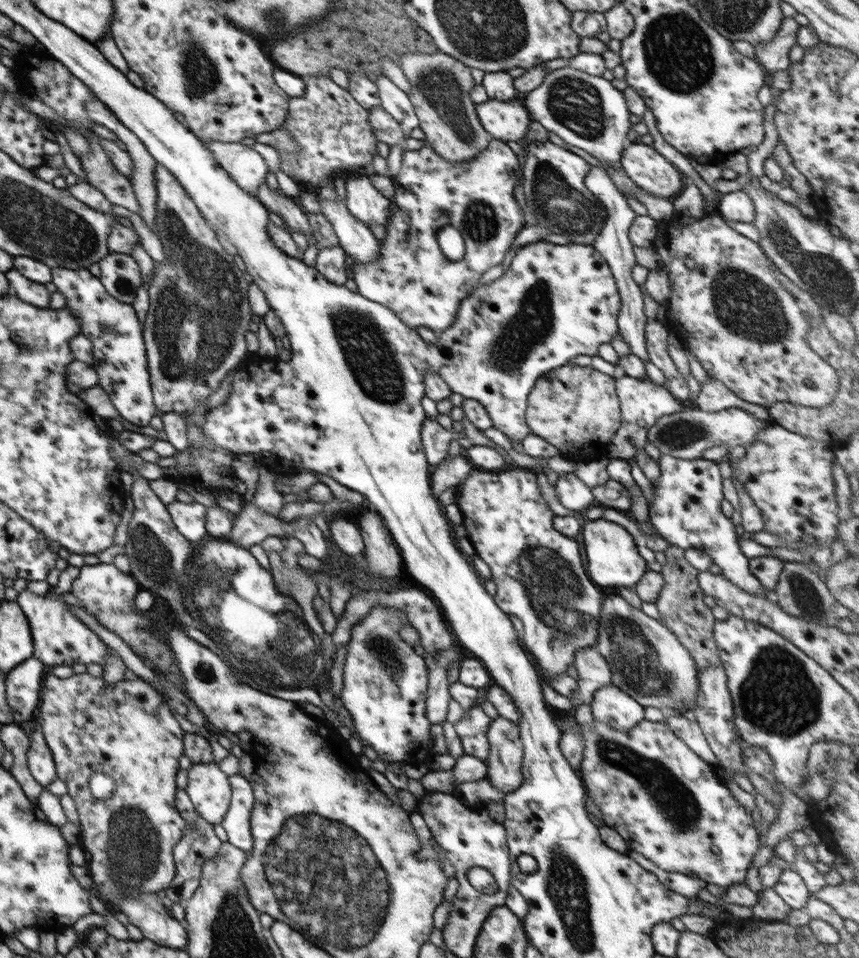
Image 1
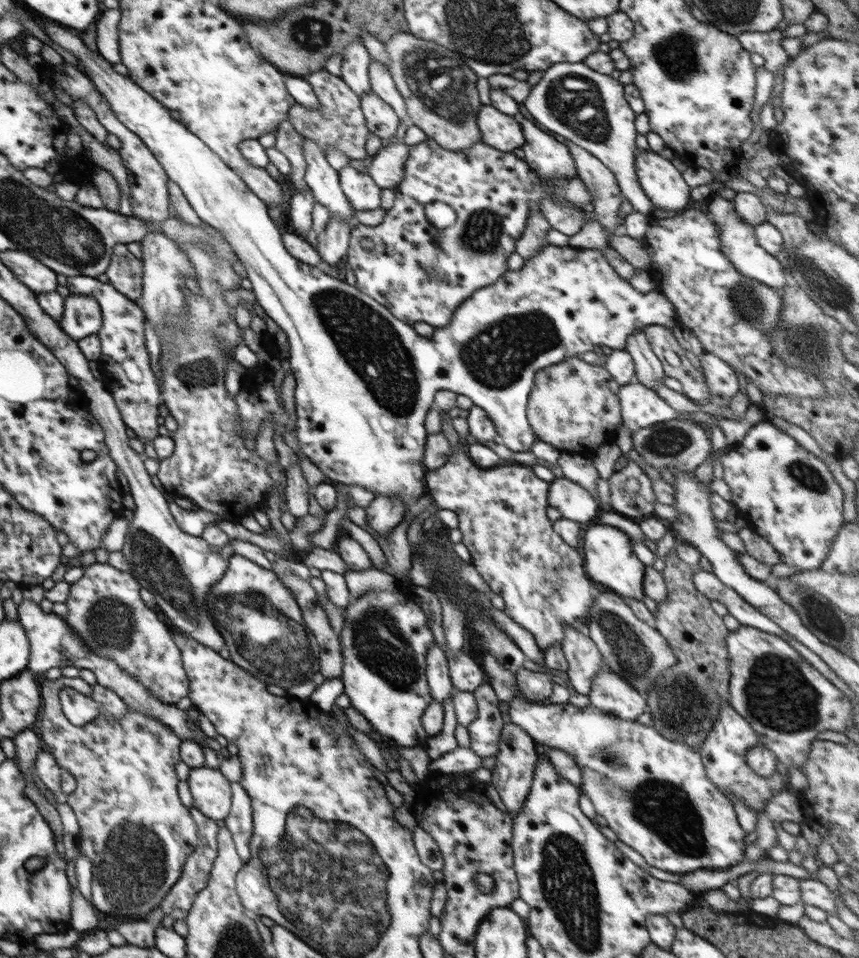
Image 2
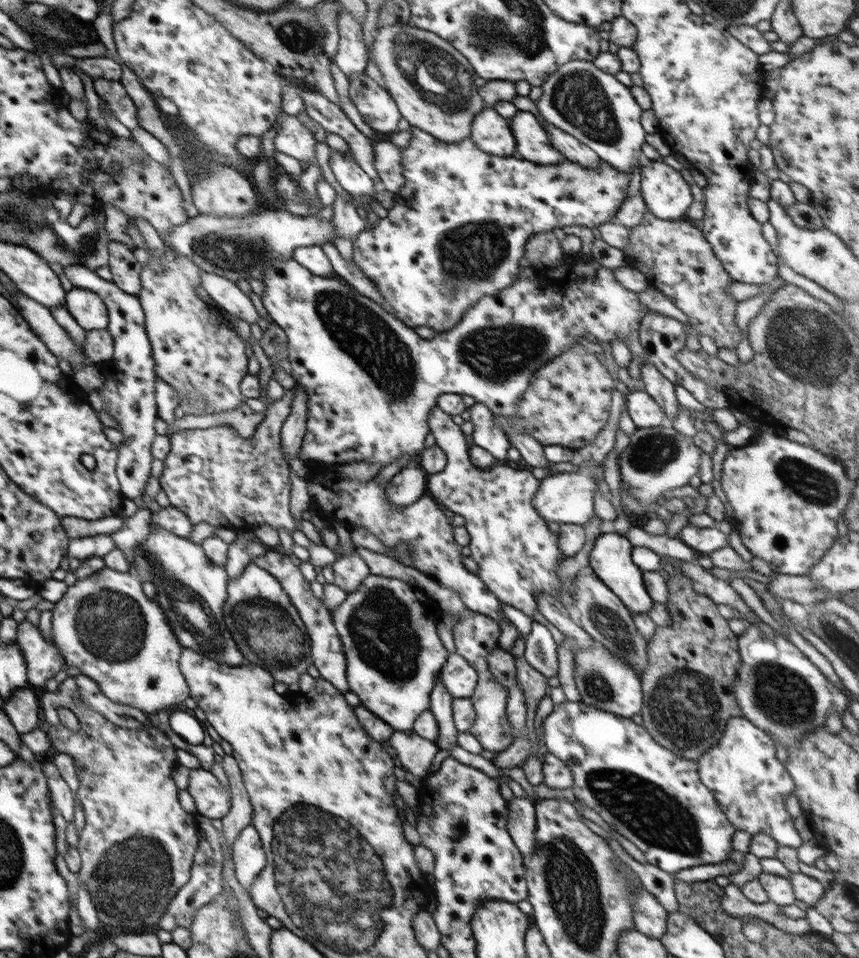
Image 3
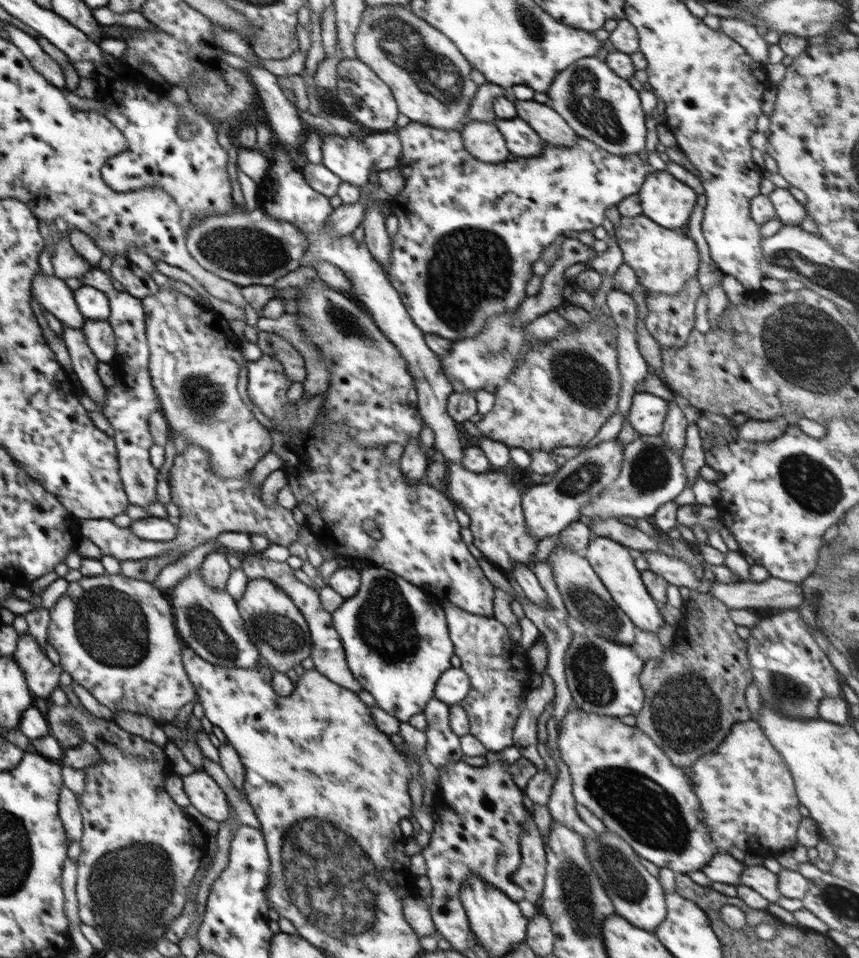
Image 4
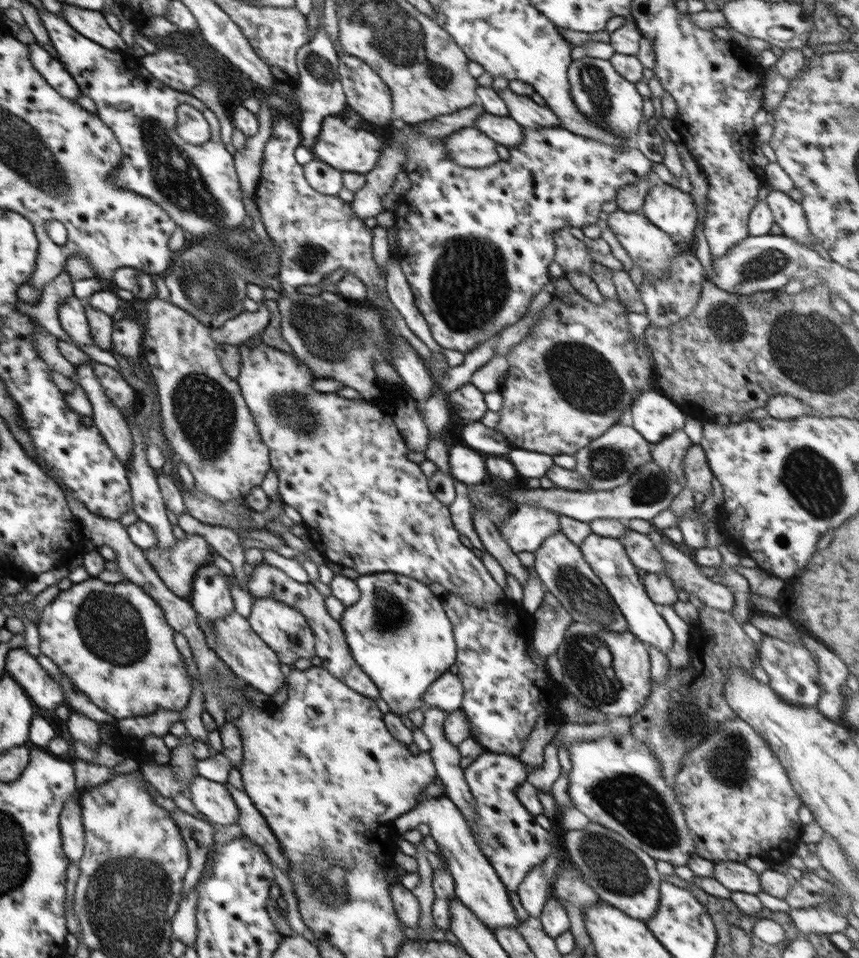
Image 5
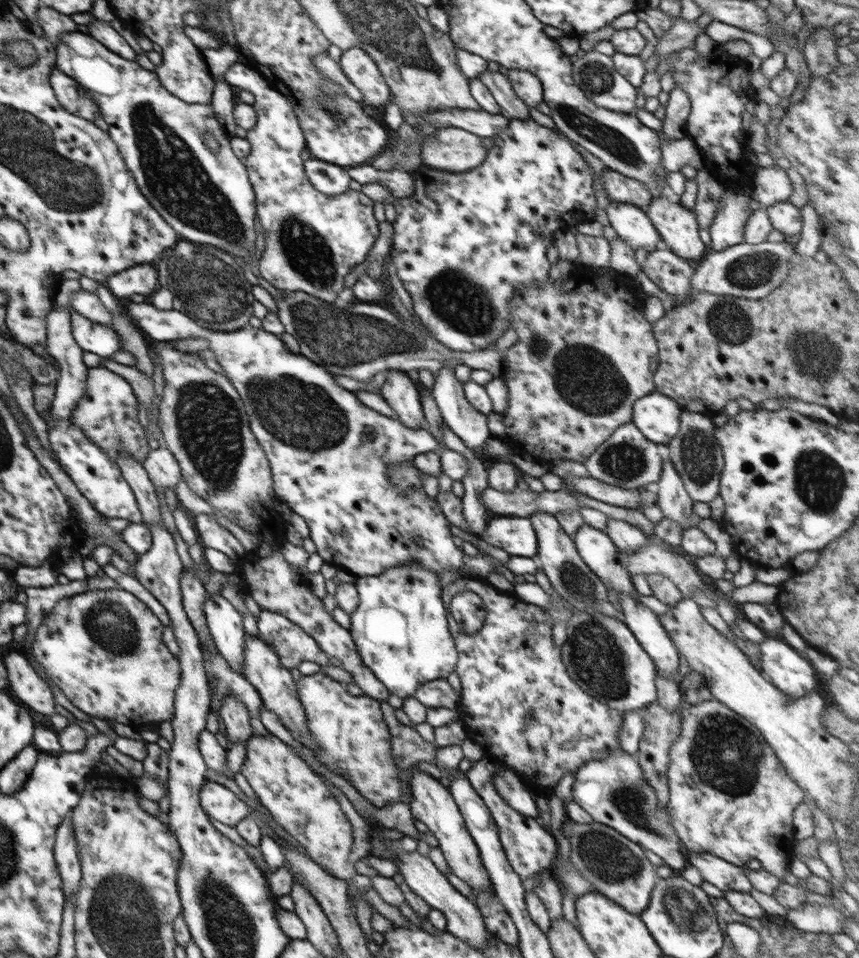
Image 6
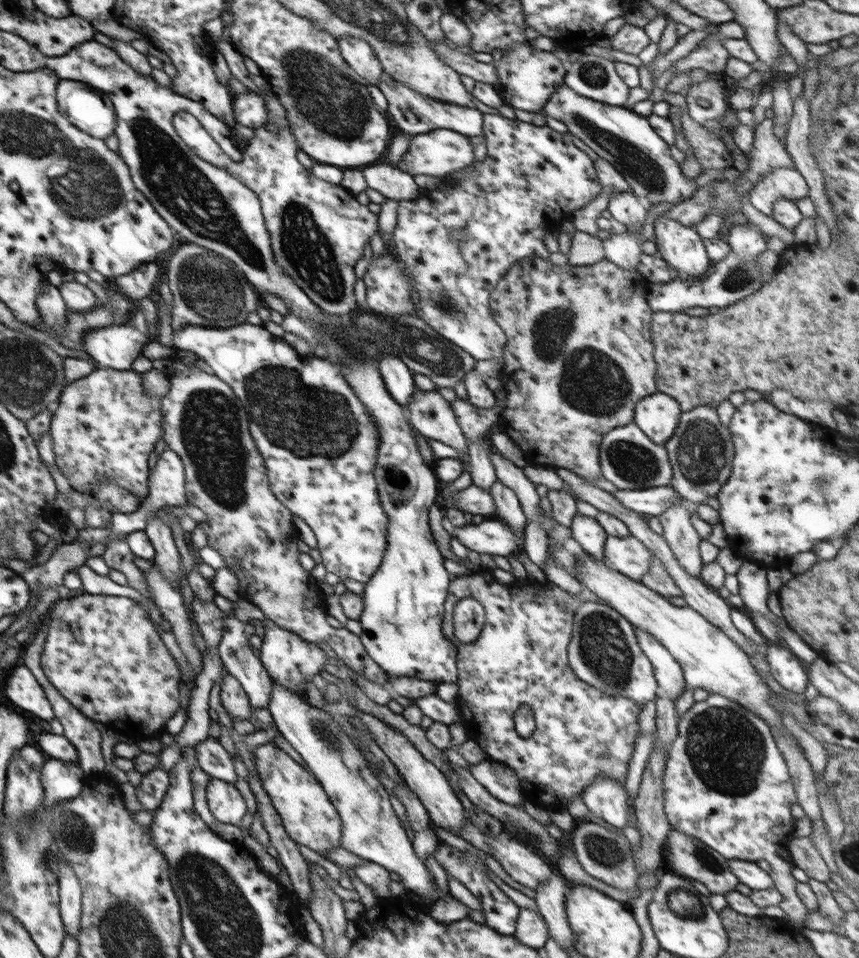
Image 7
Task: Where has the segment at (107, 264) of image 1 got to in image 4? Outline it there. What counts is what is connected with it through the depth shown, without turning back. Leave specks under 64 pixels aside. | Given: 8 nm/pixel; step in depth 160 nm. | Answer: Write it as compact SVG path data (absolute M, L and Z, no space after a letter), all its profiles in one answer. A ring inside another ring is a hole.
M114 257L109 274L124 286L124 290L128 294L136 298L143 299L145 296L152 296L159 291L159 286L152 276L146 274L127 257Z

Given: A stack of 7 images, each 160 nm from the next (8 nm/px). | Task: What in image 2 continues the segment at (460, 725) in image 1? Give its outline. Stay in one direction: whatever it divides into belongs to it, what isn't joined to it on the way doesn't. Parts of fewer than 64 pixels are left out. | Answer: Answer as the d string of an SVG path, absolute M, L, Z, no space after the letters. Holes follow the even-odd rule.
M484 681L473 693L479 713L467 726L471 744L468 748L482 758L495 756L499 751L500 731L505 724L498 707L501 700L488 681Z

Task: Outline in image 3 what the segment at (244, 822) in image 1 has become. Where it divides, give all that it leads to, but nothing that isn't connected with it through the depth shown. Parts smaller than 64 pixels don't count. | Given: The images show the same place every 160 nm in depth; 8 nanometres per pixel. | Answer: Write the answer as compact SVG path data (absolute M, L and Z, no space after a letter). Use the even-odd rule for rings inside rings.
M250 824L240 831L232 843L235 875L239 883L250 894L255 878L261 874L267 864L258 831Z

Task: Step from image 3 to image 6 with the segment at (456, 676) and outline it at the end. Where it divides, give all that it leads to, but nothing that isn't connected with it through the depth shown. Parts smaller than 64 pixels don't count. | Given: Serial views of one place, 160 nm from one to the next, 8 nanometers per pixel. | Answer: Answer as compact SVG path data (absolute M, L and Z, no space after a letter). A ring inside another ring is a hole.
M438 678L421 684L415 691L414 697L427 708L449 708L458 710L460 693L454 691L447 679Z

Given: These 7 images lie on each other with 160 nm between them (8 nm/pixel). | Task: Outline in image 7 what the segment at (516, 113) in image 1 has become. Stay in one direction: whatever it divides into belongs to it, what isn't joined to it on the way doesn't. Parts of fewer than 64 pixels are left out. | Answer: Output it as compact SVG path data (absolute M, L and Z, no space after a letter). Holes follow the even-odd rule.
M438 129L426 134L413 135L407 151L401 156L396 166L413 177L418 174L428 174L428 176L444 178L446 175L472 165L475 161L469 137L453 130Z

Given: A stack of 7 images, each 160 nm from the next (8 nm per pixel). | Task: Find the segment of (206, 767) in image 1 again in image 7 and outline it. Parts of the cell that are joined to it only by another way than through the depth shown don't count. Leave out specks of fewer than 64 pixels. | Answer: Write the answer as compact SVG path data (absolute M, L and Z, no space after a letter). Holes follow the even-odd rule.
M212 777L205 795L210 812L218 822L240 826L246 814L246 803L234 783Z

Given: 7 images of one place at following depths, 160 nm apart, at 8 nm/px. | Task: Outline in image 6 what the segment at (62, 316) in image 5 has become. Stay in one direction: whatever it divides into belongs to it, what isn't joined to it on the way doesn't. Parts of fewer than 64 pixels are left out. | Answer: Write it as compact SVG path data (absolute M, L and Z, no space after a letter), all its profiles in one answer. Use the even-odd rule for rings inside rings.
M76 310L70 312L73 337L83 351L108 357L123 350L122 339L112 326L92 322Z

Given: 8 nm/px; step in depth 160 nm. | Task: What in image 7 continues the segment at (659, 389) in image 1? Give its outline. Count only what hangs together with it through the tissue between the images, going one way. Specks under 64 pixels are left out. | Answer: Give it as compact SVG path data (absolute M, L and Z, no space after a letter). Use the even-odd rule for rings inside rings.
M657 390L636 403L633 422L656 444L664 445L674 434L681 413L678 401L673 396Z

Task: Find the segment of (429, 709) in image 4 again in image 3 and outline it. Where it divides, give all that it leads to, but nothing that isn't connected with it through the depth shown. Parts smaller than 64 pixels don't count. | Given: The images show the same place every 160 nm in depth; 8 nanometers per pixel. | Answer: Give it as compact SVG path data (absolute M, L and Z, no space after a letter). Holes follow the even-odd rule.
M437 678L437 683L430 693L430 712L436 717L440 736L435 745L439 750L452 750L457 745L456 735L458 730L453 721L453 696L445 689L441 678Z

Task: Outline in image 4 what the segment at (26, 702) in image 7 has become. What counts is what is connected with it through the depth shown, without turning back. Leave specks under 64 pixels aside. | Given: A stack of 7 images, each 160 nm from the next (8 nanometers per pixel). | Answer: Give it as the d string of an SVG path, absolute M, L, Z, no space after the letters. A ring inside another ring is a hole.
M29 633L19 637L12 658L23 670L25 681L34 697L50 699L54 689L59 688L58 681L63 670L48 659L37 640Z

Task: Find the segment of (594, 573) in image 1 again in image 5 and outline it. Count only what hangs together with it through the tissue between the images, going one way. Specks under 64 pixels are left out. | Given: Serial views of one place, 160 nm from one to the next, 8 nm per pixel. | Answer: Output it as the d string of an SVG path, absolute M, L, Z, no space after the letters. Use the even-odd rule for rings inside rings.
M592 533L582 541L579 549L596 576L599 576L602 584L606 586L606 590L612 596L615 604L622 611L627 620L629 631L646 645L649 644L649 646L667 654L673 645L673 632L659 613L657 605L648 597L644 584L640 582L638 572L636 572L636 567L626 554L623 543Z

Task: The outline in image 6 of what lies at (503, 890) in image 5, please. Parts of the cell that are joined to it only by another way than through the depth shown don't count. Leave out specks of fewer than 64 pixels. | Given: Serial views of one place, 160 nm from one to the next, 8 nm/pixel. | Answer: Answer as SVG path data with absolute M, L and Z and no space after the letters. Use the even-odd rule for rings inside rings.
M413 766L410 770L409 786L411 787L411 814L414 820L424 822L439 842L439 848L443 852L450 872L461 878L472 888L472 892L477 895L478 891L484 891L490 896L494 895L489 880L489 873L483 865L476 841L468 832L464 817L455 803L449 787L444 787L442 783L429 773Z

